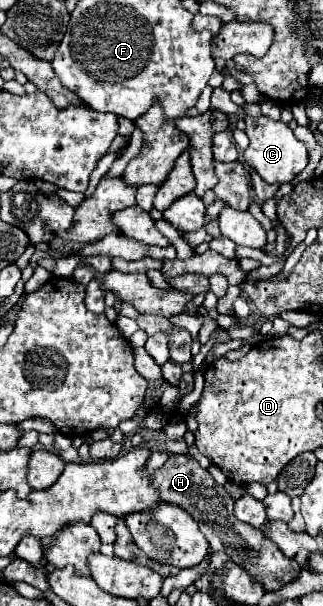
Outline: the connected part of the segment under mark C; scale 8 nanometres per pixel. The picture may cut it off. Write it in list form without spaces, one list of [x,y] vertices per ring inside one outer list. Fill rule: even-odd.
[[[267,116],[261,118],[245,118],[247,120],[247,136],[249,146],[243,152],[243,162],[249,164],[265,182],[285,184],[291,182],[305,166],[307,166],[307,148],[293,136],[293,130],[281,120],[271,120]]]

